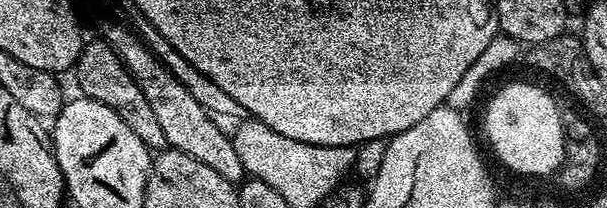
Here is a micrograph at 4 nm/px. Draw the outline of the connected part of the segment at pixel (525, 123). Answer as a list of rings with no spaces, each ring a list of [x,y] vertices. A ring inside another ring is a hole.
[[[505,84],[485,108],[485,136],[493,152],[521,176],[549,176],[564,160],[566,134],[561,125],[561,108],[549,92],[537,84]]]

